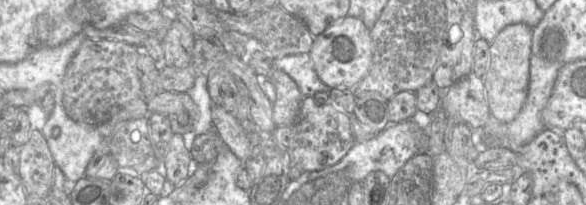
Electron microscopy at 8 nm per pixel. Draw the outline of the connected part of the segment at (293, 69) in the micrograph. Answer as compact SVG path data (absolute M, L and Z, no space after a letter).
M309 53L275 59L274 66L294 80L303 97L313 97L318 92L329 93L332 89L319 79Z

